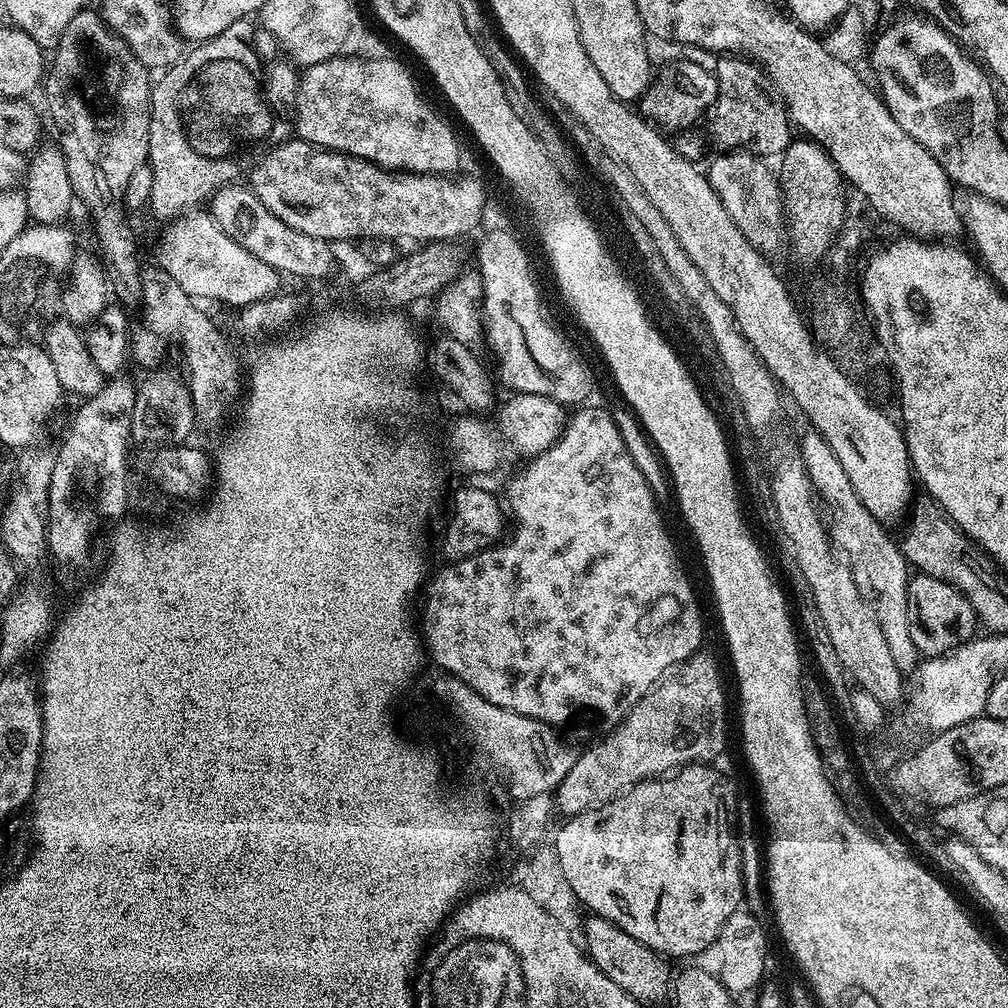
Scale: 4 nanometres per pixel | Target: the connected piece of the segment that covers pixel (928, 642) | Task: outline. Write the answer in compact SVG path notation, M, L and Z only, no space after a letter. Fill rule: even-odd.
M916 574L909 582L908 598L911 612L910 637L921 657L931 658L953 652L977 635L976 612L968 599L958 590L954 590L954 586L933 576Z

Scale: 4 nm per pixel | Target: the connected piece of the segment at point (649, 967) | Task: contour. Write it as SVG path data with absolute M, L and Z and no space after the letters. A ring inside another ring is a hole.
M589 915L584 926L584 946L588 956L595 965L612 982L617 983L622 990L645 1006L652 1006L662 1001L666 996L666 964L665 957L653 951L636 938L626 934L612 920L601 916Z

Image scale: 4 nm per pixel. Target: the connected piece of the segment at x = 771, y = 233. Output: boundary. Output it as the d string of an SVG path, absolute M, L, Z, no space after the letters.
M724 150L720 154L706 170L709 183L718 194L722 206L726 206L726 214L734 218L745 238L759 252L773 254L780 248L780 239L786 236L784 197L777 173L773 169L771 172L764 165L767 163L751 150Z

